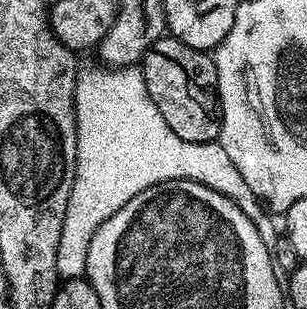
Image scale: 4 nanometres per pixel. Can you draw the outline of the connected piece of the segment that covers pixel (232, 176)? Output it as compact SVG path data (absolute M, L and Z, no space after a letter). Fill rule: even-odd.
M102 67L103 69L89 69L80 74L77 78L77 90L75 91L75 99L73 106L77 112L77 166L75 167L75 179L73 180L73 190L69 196L67 203L67 211L63 219L63 231L59 235L59 249L57 251L57 275L61 279L81 279L85 277L85 268L87 267L87 247L91 247L91 239L95 235L95 231L107 219L111 219L111 215L115 215L115 211L119 211L119 207L123 207L123 203L127 203L127 199L135 199L135 195L139 195L139 191L147 191L147 187L158 185L164 181L174 181L175 179L191 179L195 183L203 183L207 187L211 187L215 191L219 191L219 195L227 195L227 199L231 199L235 203L235 207L239 207L239 211L243 211L243 215L247 215L247 219L251 219L251 223L255 223L255 231L259 231L259 239L263 239L263 243L270 247L277 244L279 236L279 225L275 220L274 214L261 202L255 195L255 191L251 191L251 187L247 187L247 183L243 179L243 175L239 175L239 167L235 167L235 163L231 163L231 158L227 156L227 151L223 151L223 147L217 141L208 141L207 143L187 143L187 139L179 139L179 135L175 135L175 131L171 131L171 127L167 127L167 119L163 119L163 115L159 115L159 107L155 107L155 103L151 99L151 95L147 95L147 83L143 79L140 68L137 67Z

